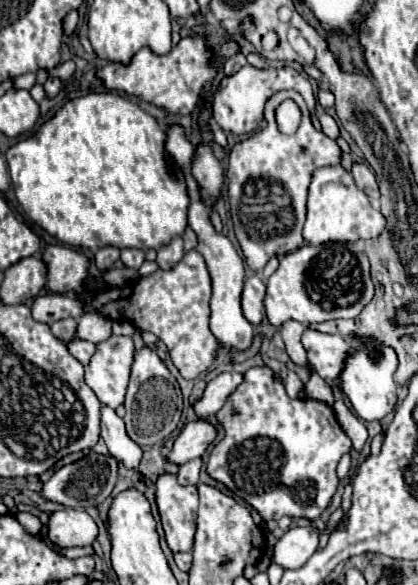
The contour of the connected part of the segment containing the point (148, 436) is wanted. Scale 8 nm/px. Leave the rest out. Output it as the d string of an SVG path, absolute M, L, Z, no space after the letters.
M141 348L135 354L135 362L131 368L131 380L125 396L125 426L131 440L135 440L139 446L153 446L157 442L163 442L179 424L183 398L177 380L167 370L167 366L161 362L161 358L151 348Z

